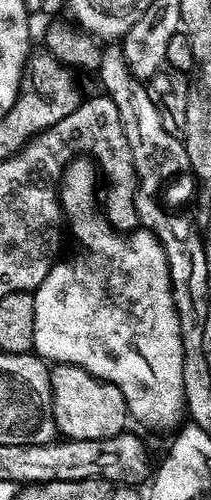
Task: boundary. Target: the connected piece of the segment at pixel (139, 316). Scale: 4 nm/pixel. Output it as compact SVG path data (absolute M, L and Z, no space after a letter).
M74 158L63 167L60 177L60 187L58 199L62 205L62 215L68 225L68 232L74 235L74 240L82 249L75 256L59 259L50 268L49 274L40 282L38 288L33 289L34 301L36 302L36 334L34 335L34 352L47 362L55 365L71 364L80 366L88 374L92 374L97 380L103 380L105 384L114 384L120 394L124 394L126 411L131 417L134 416L146 428L171 428L179 427L186 410L186 398L184 396L184 346L180 336L180 318L176 312L174 298L172 296L172 282L170 281L170 271L168 270L168 258L164 254L164 246L154 237L153 234L145 230L122 231L110 223L107 213L98 209L98 200L94 197L94 187L97 186L100 176L96 171L96 164L90 158Z

